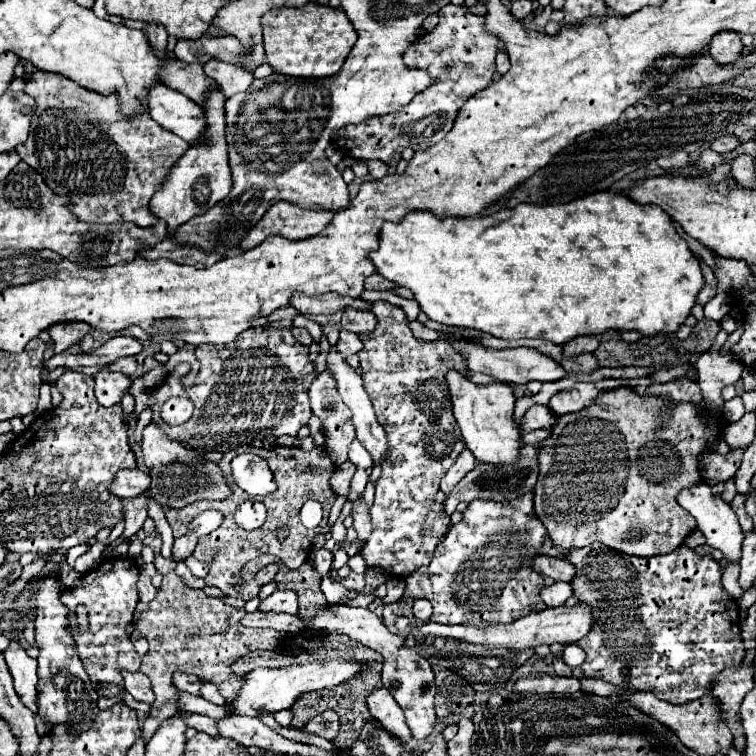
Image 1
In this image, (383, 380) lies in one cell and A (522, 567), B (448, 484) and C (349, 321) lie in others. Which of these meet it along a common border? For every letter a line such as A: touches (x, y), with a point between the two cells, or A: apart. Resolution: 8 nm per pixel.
A: touches (432, 554)
B: touches (449, 468)
C: touches (376, 323)

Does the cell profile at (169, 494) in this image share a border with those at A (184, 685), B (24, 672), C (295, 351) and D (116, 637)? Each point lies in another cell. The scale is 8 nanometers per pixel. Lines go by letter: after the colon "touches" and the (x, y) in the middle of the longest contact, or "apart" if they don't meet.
A: apart
B: apart
C: touches (166, 433)
D: apart

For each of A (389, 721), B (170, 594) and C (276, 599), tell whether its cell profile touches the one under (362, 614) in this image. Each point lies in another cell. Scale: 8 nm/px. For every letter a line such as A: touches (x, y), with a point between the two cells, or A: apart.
A: touches (400, 707)
B: touches (260, 628)
C: touches (278, 612)

